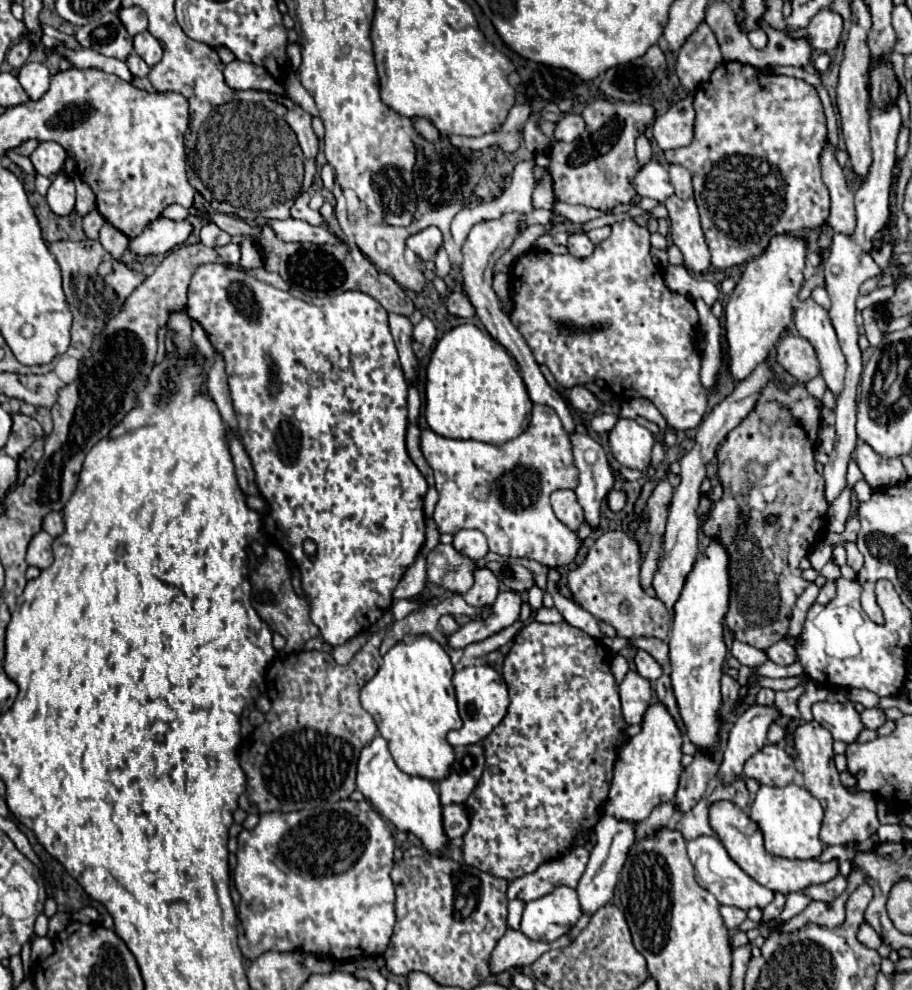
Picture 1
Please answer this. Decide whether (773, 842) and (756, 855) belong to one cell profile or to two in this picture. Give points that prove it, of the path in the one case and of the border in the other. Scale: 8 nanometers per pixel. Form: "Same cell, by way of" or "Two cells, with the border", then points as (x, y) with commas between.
Two cells, with the border (748, 813), (749, 817), (761, 830), (764, 848), (768, 854), (798, 860), (819, 858)

